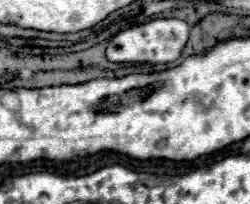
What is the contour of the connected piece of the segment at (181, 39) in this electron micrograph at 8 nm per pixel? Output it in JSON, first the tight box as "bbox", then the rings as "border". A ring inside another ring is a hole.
{"bbox":[107,19,190,64],"border":[[[155,19],[147,24],[139,24],[127,30],[121,30],[111,38],[107,46],[107,58],[111,62],[147,62],[147,64],[167,64],[181,56],[189,40],[190,26],[179,19]]]}

